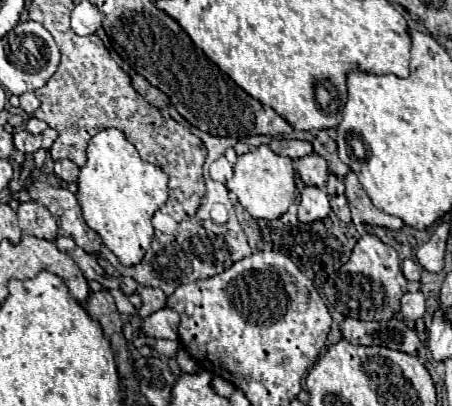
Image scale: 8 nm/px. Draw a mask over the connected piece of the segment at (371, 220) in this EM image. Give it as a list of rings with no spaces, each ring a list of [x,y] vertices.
[[[349,172],[345,176],[345,196],[349,200],[349,208],[351,208],[351,219],[357,230],[362,230],[365,224],[377,224],[377,226],[385,226],[389,230],[399,230],[403,226],[401,218],[395,218],[391,214],[385,214],[381,210],[377,210],[369,196],[365,194],[365,190],[359,186],[357,174]]]

